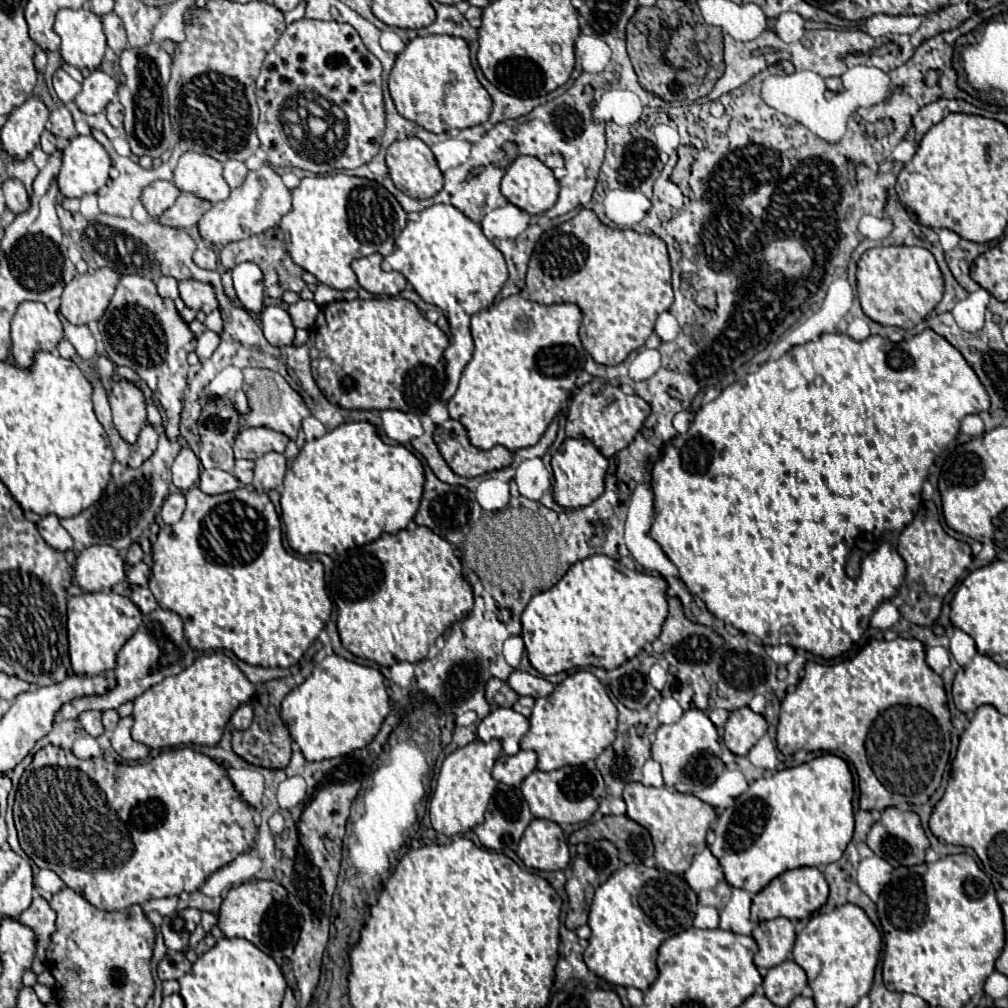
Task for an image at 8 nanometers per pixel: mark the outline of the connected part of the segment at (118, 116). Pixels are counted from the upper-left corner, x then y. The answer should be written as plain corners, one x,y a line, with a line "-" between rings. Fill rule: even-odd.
112,100
108,106
106,106
106,116
110,120
112,126
116,128
122,128
122,120
124,120
124,110
122,110
122,104
118,100

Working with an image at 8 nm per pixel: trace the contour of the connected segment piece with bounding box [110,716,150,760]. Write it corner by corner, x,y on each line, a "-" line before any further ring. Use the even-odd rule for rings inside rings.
120,718
116,730
110,734
110,742
112,742
112,748
124,758
124,760
144,760
148,754
150,754
150,748
140,744
140,742
134,742
132,736
130,736
130,728
132,728
132,718

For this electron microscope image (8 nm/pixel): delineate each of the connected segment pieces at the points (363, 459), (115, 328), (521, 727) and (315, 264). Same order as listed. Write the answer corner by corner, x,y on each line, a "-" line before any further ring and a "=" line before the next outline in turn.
370,422
342,424
322,438
306,442
284,478
280,506
282,520
286,524
286,540
298,554
324,552
328,556
336,556
348,548
374,542
382,532
396,534
414,518
422,498
422,486
424,470
410,450
400,444
384,444
=
122,276
110,306
98,320
98,330
102,334
108,358
118,366
132,368
158,396
162,408
168,414
166,434
170,434
170,438
178,438
180,410
188,374
186,356
196,350
196,336
178,314
174,300
162,298
156,290
156,284
146,276
=
494,708
480,724
478,724
478,738
488,742
492,738
502,742
504,754
512,756
520,750
520,738
528,732
528,718
514,712
512,708
=
330,174
302,178
300,186
292,190
292,212
282,218
280,228
286,232
290,258
302,270
330,288
350,290
356,284
350,262
374,252
388,256
406,222
408,214
382,184
348,174

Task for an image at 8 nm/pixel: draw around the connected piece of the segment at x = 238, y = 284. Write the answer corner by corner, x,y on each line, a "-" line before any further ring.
242,262
232,270
234,290
242,306
250,314
258,314
262,310
264,286
262,286
262,270
252,262

